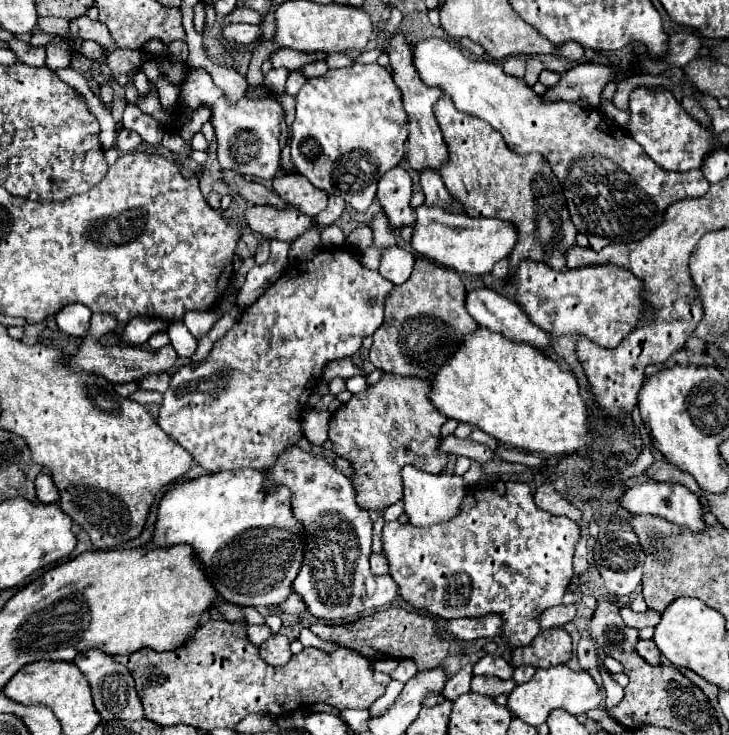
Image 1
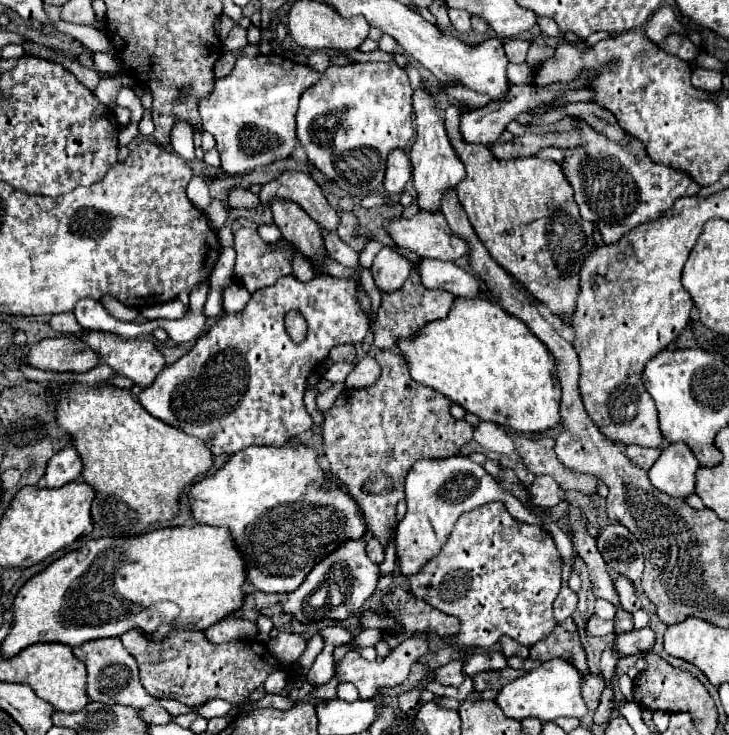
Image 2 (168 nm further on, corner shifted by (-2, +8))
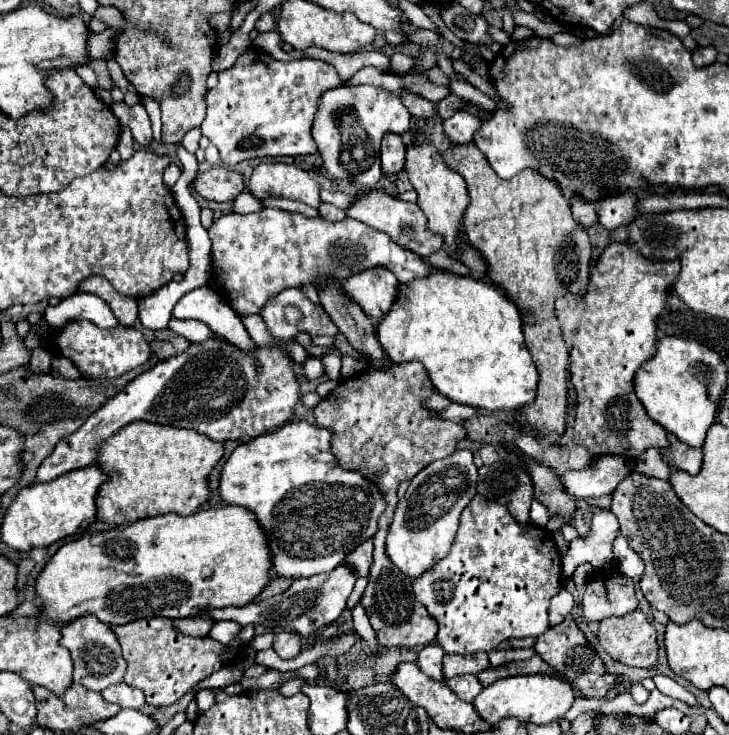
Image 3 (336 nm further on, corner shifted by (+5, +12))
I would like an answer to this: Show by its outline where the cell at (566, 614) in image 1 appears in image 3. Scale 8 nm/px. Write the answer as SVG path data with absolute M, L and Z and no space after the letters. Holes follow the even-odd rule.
M562 588L562 590L550 600L550 608L548 608L550 626L560 624L560 622L566 618L566 614L572 610L572 606L574 606L572 594L570 594L566 588Z

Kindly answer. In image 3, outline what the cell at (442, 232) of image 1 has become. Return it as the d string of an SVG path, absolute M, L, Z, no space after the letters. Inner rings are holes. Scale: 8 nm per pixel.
M372 190L372 192L364 194L364 196L358 196L356 202L348 208L346 214L356 218L356 220L360 220L360 222L364 222L364 224L368 224L368 226L374 226L376 230L386 232L402 248L408 248L408 250L416 252L422 258L428 258L430 254L434 254L434 252L444 248L444 238L440 234L432 234L428 230L426 216L422 214L422 210L416 204L402 202L402 200L398 200L398 198L390 196L390 194L380 192L380 190Z

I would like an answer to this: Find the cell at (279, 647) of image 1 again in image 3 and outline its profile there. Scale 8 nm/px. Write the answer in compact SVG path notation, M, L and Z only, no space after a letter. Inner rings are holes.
M280 632L274 636L272 648L280 658L294 658L300 654L302 642L300 642L300 636L294 632Z

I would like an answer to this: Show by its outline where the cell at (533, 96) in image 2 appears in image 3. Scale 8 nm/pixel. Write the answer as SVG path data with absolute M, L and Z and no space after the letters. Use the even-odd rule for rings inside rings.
M458 110L444 122L444 132L452 144L468 144L474 132L480 128L480 120L466 110Z

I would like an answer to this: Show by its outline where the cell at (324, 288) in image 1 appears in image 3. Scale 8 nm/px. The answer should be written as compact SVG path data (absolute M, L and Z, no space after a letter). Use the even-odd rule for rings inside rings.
M286 288L282 292L278 292L276 296L272 296L260 310L260 318L266 324L266 330L270 332L270 336L276 340L274 346L256 346L254 354L240 350L238 346L220 340L216 336L200 342L200 344L190 344L184 352L158 362L156 366L148 368L146 372L142 372L140 376L136 376L132 382L126 384L126 388L122 392L118 392L114 398L110 398L98 412L94 412L76 432L72 432L70 436L66 436L64 440L60 440L54 448L54 452L40 464L38 468L38 480L40 482L50 482L66 472L78 470L78 468L86 468L90 464L94 464L96 460L96 452L98 446L116 430L120 430L122 426L134 422L134 420L146 420L146 422L156 422L156 424L168 424L168 426L176 426L176 428L190 428L196 430L200 434L206 434L208 438L216 440L216 442L226 442L226 440L244 440L244 438L256 438L260 434L266 434L270 430L276 430L280 426L284 426L286 422L292 420L294 416L294 408L296 402L300 398L300 384L298 378L294 374L294 362L288 354L288 350L284 348L286 342L292 342L296 338L298 332L308 332L312 338L316 336L336 336L340 330L336 328L336 324L332 322L332 318L328 316L328 312L322 306L312 304L302 292L300 288ZM286 304L294 304L300 308L302 312L302 322L298 326L290 326L284 320L284 306Z

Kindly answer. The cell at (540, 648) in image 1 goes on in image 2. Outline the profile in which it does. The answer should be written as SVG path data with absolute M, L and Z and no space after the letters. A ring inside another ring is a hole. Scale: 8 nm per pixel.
M567 618L563 624L557 624L555 632L551 636L533 644L529 658L541 660L541 662L547 662L553 658L563 658L563 660L571 662L579 670L579 674L583 674L583 676L589 674L587 656L581 646L581 640L579 640L577 626L573 626L573 618Z

